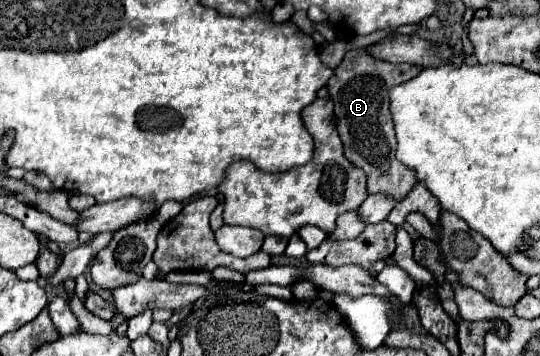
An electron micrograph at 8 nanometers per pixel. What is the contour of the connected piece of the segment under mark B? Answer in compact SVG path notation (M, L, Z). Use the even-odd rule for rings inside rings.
M364 49L348 51L342 63L334 69L326 87L334 101L336 129L344 143L344 155L350 163L360 167L368 177L368 193L392 195L402 201L414 189L414 173L396 159L396 135L390 115L388 91L404 81L410 81L420 73L416 65L392 65L384 61L372 61Z

